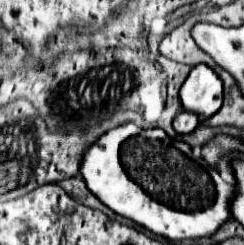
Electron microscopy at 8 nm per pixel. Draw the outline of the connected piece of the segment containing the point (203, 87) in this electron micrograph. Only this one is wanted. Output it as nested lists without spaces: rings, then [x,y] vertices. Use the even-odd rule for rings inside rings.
[[[206,65],[192,67],[180,87],[180,103],[186,111],[210,119],[222,107],[222,81]]]

